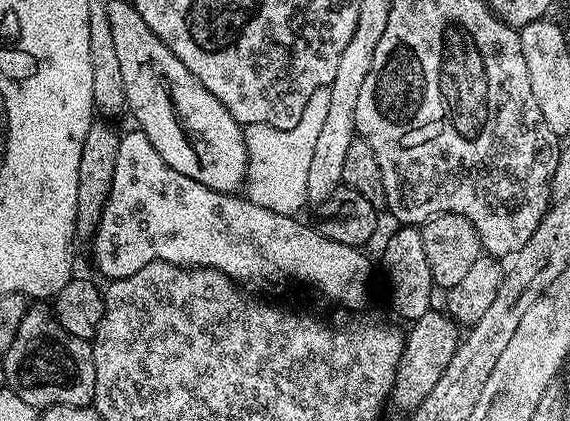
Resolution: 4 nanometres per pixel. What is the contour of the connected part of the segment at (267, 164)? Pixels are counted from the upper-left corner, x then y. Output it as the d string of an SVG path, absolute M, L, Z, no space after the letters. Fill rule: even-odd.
M329 87L316 89L316 93L312 93L304 113L300 117L300 121L296 125L292 125L292 129L287 131L272 129L268 125L249 125L245 128L246 178L244 180L244 195L245 198L250 199L256 205L260 205L260 209L272 209L272 213L297 216L299 214L298 210L304 205L307 206L308 168L312 162L312 152L314 146L316 146L320 129L324 125L324 120L328 117L329 96Z

